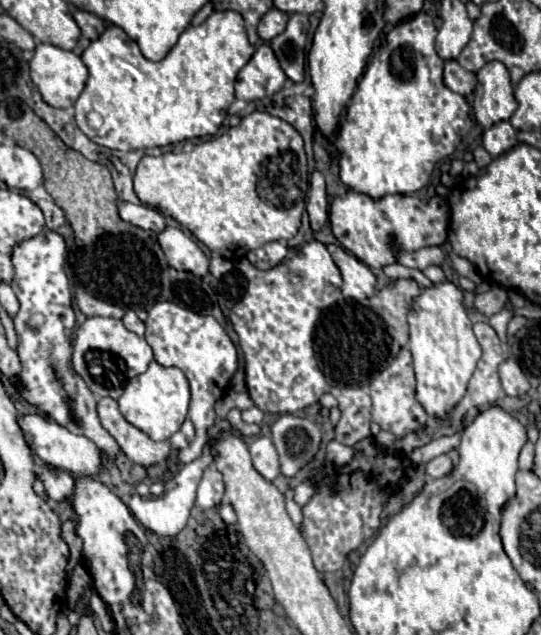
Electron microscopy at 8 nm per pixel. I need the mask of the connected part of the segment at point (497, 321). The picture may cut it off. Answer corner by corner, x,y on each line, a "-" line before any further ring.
508,307
508,309
502,309
498,315
494,315
492,319
490,319
490,325
496,329
496,333
498,333
498,337
502,339
502,341
506,341
506,325
508,325
508,321
514,317
514,311
512,311
512,307

